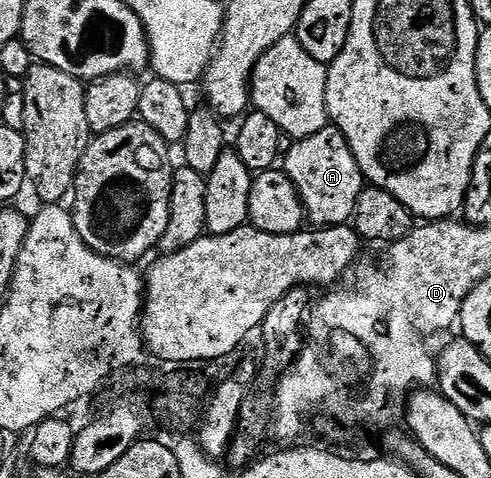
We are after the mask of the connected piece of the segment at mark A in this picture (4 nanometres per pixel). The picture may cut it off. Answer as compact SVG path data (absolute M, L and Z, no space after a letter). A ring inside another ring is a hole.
M326 126L290 145L283 152L283 175L293 183L293 188L300 196L308 223L313 226L344 225L353 215L363 187L363 177L341 132Z

